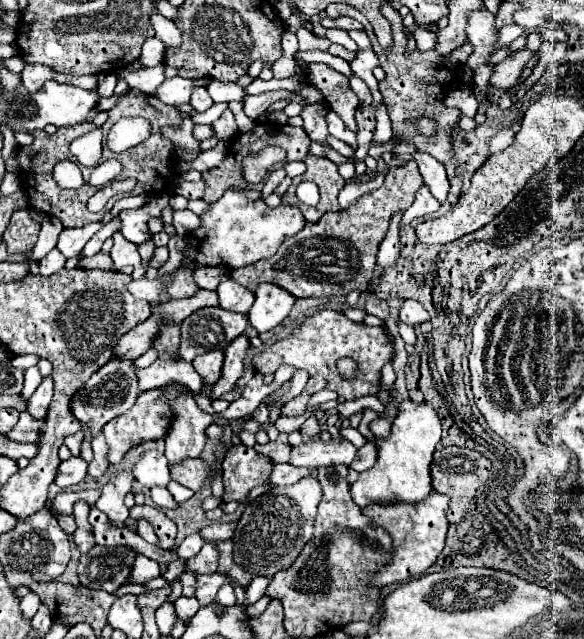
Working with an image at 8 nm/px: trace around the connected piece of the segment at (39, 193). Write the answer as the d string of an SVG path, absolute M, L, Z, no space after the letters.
M83 122L83 124L75 124L75 126L63 126L59 128L53 136L49 134L41 134L41 130L33 132L35 136L35 142L31 144L31 152L29 152L29 146L25 148L19 148L19 166L21 166L21 180L23 180L23 190L25 194L29 196L29 206L43 212L43 214L49 214L49 216L57 216L65 228L79 228L79 226L85 226L85 224L91 224L91 222L97 222L97 214L91 214L87 210L87 200L89 196L93 196L97 192L95 186L89 186L89 174L91 170L81 166L81 172L83 172L83 178L85 178L85 184L77 190L63 190L57 186L57 182L53 180L53 166L61 160L69 160L71 158L71 152L69 152L69 144L95 130L95 124L93 122Z

